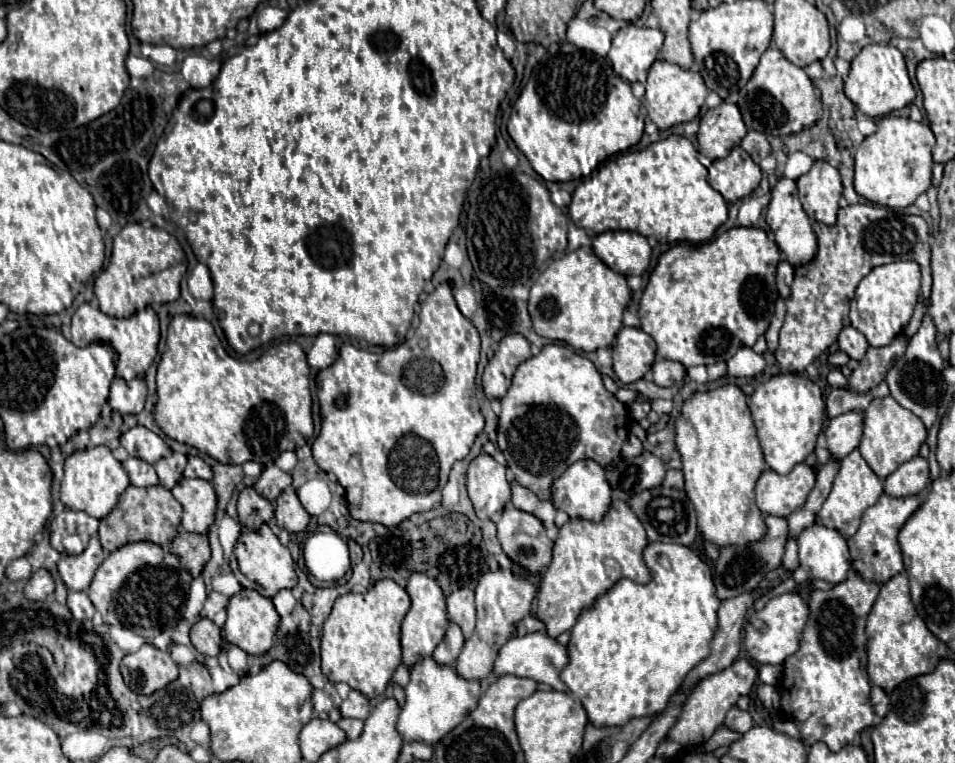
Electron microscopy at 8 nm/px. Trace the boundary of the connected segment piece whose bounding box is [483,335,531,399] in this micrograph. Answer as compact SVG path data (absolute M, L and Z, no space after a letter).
M505 335L499 341L495 355L489 359L483 371L483 391L489 399L501 399L509 385L519 363L531 357L531 349L523 335Z

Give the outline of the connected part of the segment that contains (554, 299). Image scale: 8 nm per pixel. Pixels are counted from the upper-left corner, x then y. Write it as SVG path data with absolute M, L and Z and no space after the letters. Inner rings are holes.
M579 247L555 259L539 275L529 295L529 315L537 335L553 341L565 341L581 351L597 351L611 347L617 331L621 329L621 317L629 305L631 289L623 275L611 271L591 247Z

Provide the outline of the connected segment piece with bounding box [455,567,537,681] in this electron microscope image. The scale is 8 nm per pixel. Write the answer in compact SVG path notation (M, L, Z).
M495 569L481 575L477 587L475 587L475 607L477 607L477 627L471 635L471 639L465 641L463 651L457 657L457 673L465 679L487 679L493 669L493 661L497 657L497 651L503 647L503 643L509 641L513 635L513 623L529 615L531 601L535 599L537 587L529 579L519 579L509 569Z

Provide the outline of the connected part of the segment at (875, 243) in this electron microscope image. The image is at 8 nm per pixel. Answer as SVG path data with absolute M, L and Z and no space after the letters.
M857 203L849 205L845 209L839 209L837 223L825 225L825 223L813 223L813 231L817 235L819 249L815 257L795 269L795 281L791 285L791 295L787 297L787 315L785 323L781 327L779 335L779 347L775 351L777 363L783 371L789 373L805 373L805 369L827 349L837 341L837 335L843 327L849 325L849 303L855 297L855 289L859 281L875 267L887 265L893 261L915 261L921 267L923 273L923 285L921 285L921 297L929 305L931 295L931 245L929 245L929 227L923 217L917 215L897 215L889 207L879 207L871 203Z

